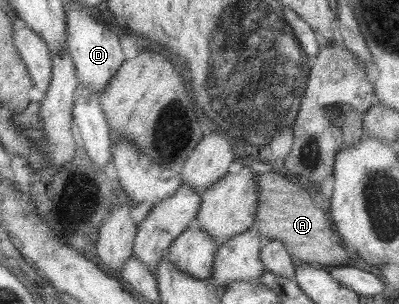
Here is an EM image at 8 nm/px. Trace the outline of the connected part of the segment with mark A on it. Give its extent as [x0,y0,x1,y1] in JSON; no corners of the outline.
[253,172,348,266]

